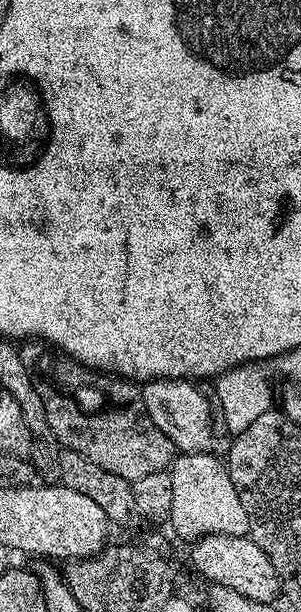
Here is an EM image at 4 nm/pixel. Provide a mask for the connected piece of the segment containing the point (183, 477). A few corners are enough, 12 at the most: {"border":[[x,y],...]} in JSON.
{"border":[[174,455],[168,523],[186,542],[244,536],[249,515],[222,457]]}

